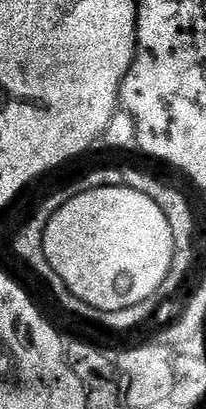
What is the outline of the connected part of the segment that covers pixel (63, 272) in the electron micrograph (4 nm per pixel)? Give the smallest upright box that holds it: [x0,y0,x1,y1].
[45,187,175,312]

